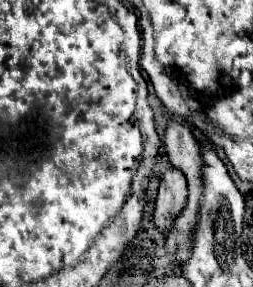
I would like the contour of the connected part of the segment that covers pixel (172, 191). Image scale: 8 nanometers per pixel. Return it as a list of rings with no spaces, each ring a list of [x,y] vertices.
[[[167,168],[159,182],[159,194],[153,210],[153,224],[163,236],[167,236],[171,224],[179,218],[185,204],[187,204],[185,176],[175,168]]]

